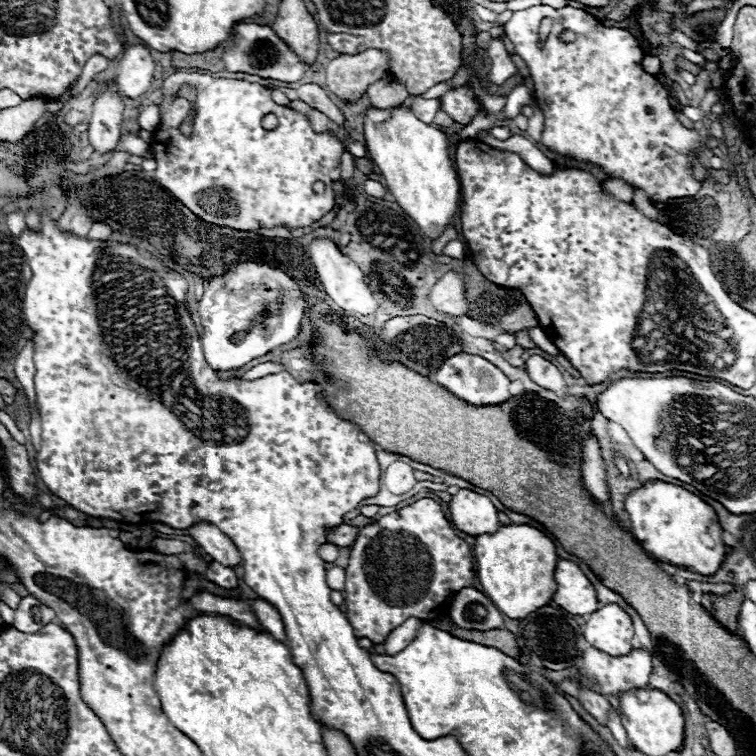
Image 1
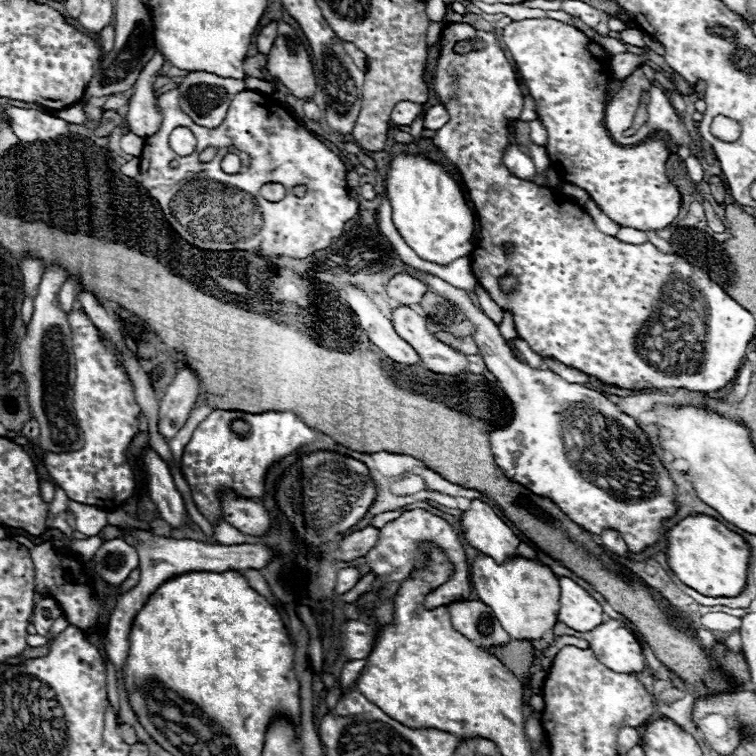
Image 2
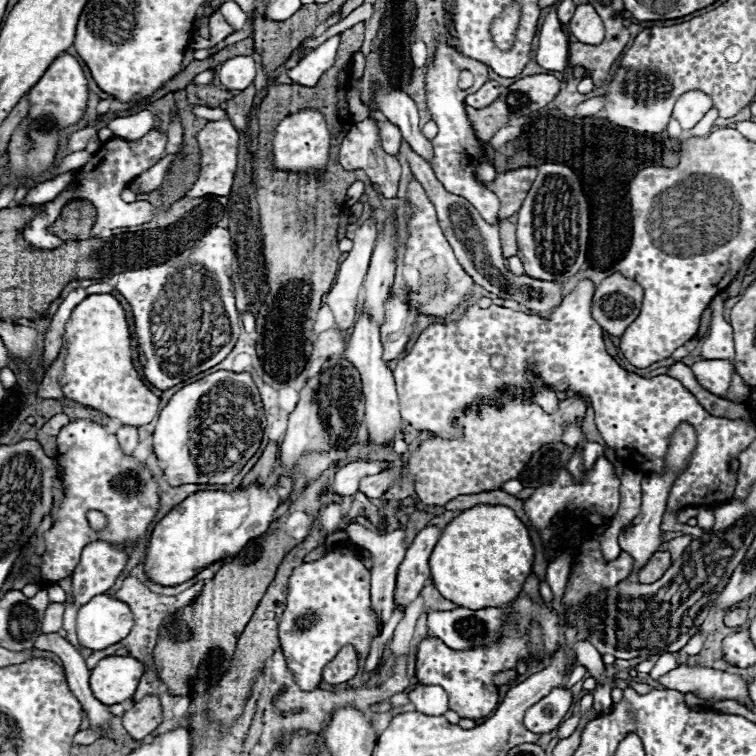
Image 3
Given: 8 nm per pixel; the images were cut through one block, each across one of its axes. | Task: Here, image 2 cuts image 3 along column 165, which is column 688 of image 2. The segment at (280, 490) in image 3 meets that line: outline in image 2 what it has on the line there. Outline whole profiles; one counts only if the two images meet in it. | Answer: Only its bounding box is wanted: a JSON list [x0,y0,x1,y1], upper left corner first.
[666,514,752,598]

